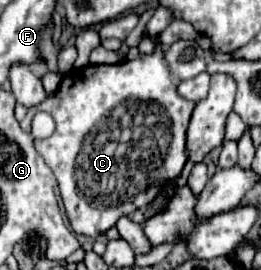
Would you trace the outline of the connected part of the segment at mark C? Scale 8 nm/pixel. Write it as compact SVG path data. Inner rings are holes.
M158 46L154 54L138 56L126 64L88 64L74 68L62 78L52 96L28 110L20 126L24 132L30 132L32 118L40 110L48 110L54 116L56 132L50 138L34 140L34 148L58 180L72 230L96 238L116 226L118 216L130 216L138 208L144 210L162 192L166 182L180 176L186 164L186 128L194 106L194 102L178 96L176 80L164 64L164 52Z

